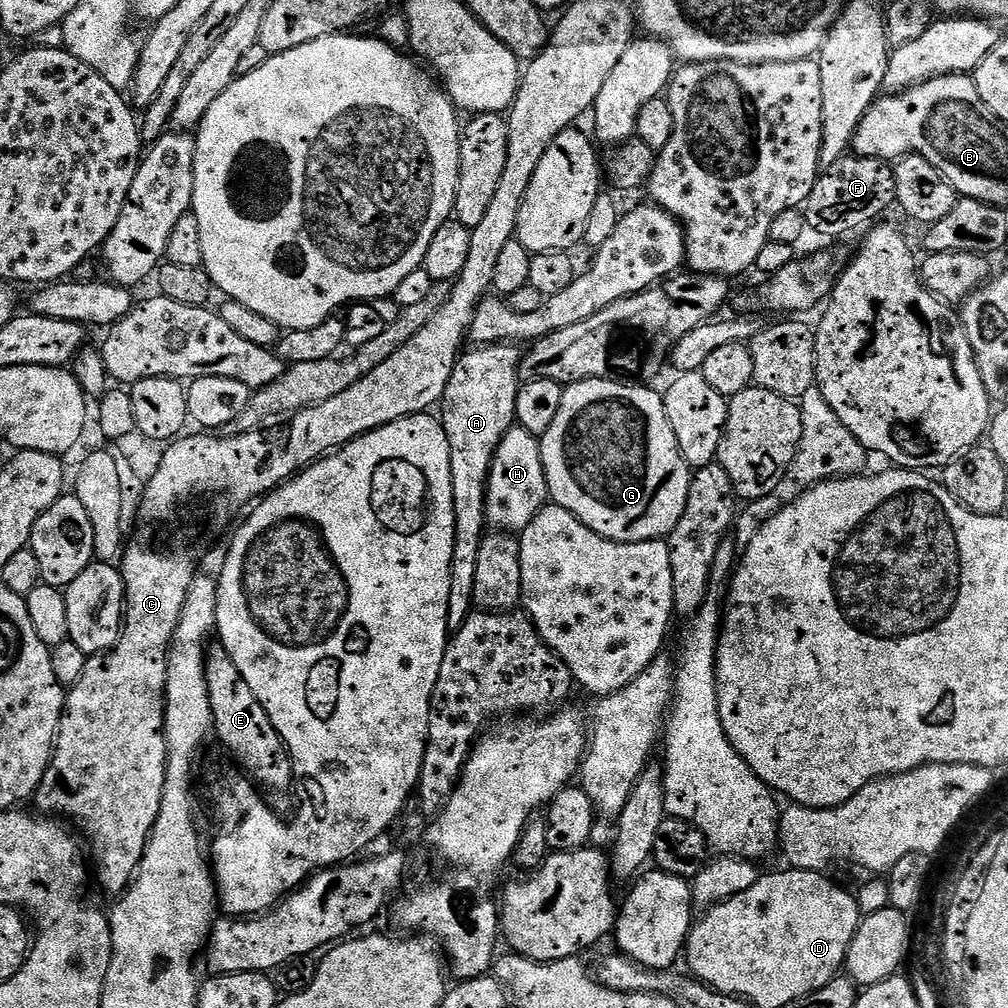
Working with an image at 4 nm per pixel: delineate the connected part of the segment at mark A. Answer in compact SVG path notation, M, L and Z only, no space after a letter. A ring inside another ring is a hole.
M486 344L465 351L450 374L442 401L442 423L450 442L450 474L454 494L454 558L450 562L450 606L448 631L454 633L472 615L474 573L478 550L486 535L486 494L492 459L502 438L516 424L516 395L521 386L519 347L510 344Z

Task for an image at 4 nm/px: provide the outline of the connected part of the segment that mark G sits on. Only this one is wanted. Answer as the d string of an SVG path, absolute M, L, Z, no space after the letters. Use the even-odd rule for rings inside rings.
M614 379L569 384L550 430L539 441L551 503L574 514L594 534L619 544L633 544L663 540L678 526L678 518L686 510L693 469L682 458L678 438L666 418L663 395L652 386Z

